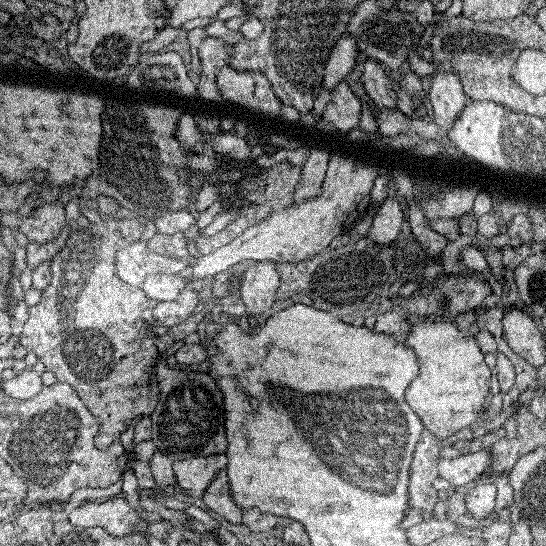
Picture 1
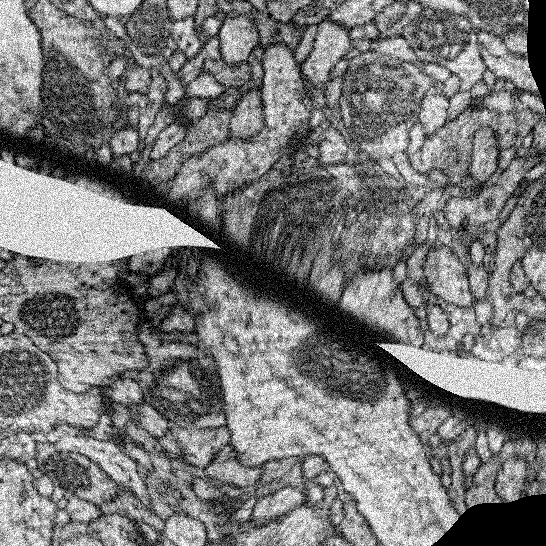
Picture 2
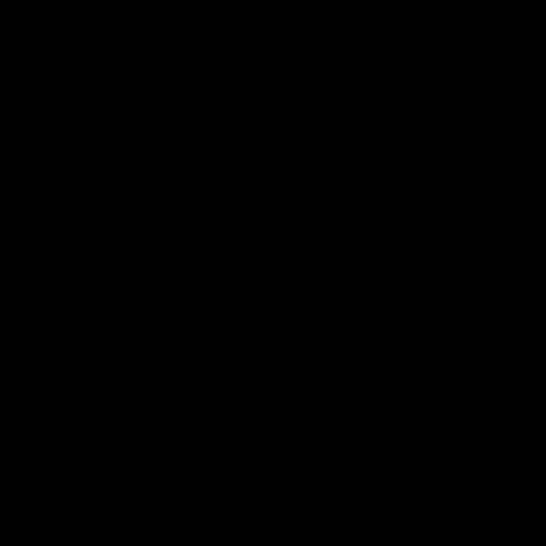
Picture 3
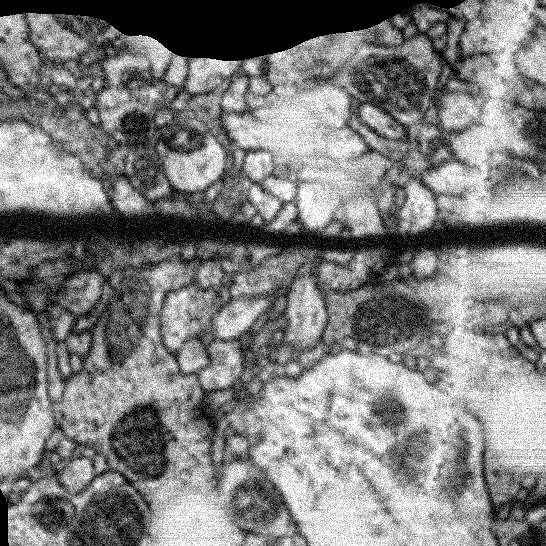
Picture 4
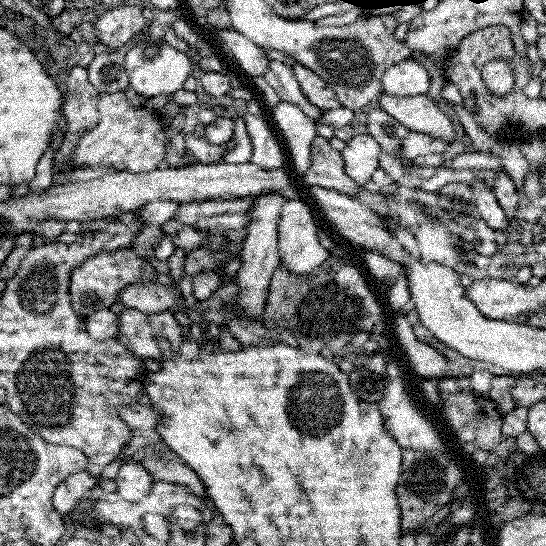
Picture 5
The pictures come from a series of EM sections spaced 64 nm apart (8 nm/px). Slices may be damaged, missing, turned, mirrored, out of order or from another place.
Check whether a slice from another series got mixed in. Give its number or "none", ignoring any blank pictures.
none

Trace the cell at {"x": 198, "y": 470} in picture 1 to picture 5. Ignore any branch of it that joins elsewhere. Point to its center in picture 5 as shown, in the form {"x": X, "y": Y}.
{"x": 220, "y": 536}

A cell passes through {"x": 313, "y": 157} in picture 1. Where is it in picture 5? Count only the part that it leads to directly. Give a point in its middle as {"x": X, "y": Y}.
{"x": 298, "y": 247}

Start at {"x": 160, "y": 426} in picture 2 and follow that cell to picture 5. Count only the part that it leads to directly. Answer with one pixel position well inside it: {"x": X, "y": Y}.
{"x": 136, "y": 479}

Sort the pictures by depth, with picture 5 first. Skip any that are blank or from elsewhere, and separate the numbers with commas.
5, 4, 2, 1

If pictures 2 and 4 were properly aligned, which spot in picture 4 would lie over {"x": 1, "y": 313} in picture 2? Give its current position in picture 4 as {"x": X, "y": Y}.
{"x": 90, "y": 443}

